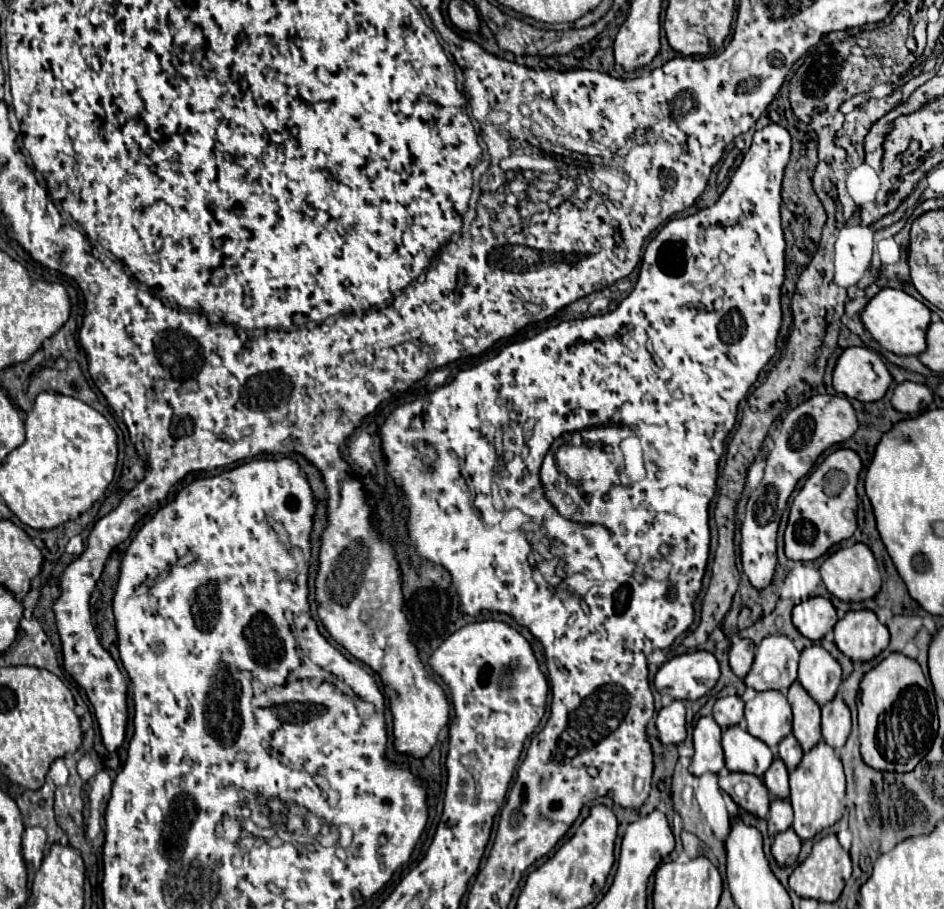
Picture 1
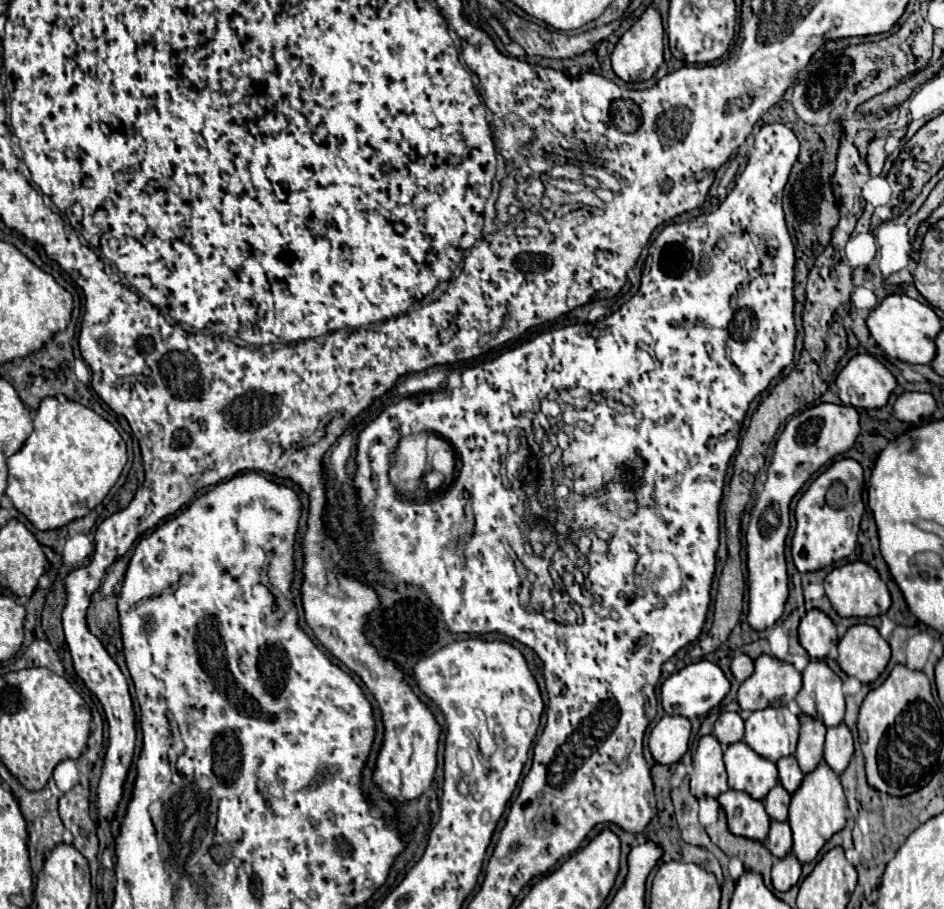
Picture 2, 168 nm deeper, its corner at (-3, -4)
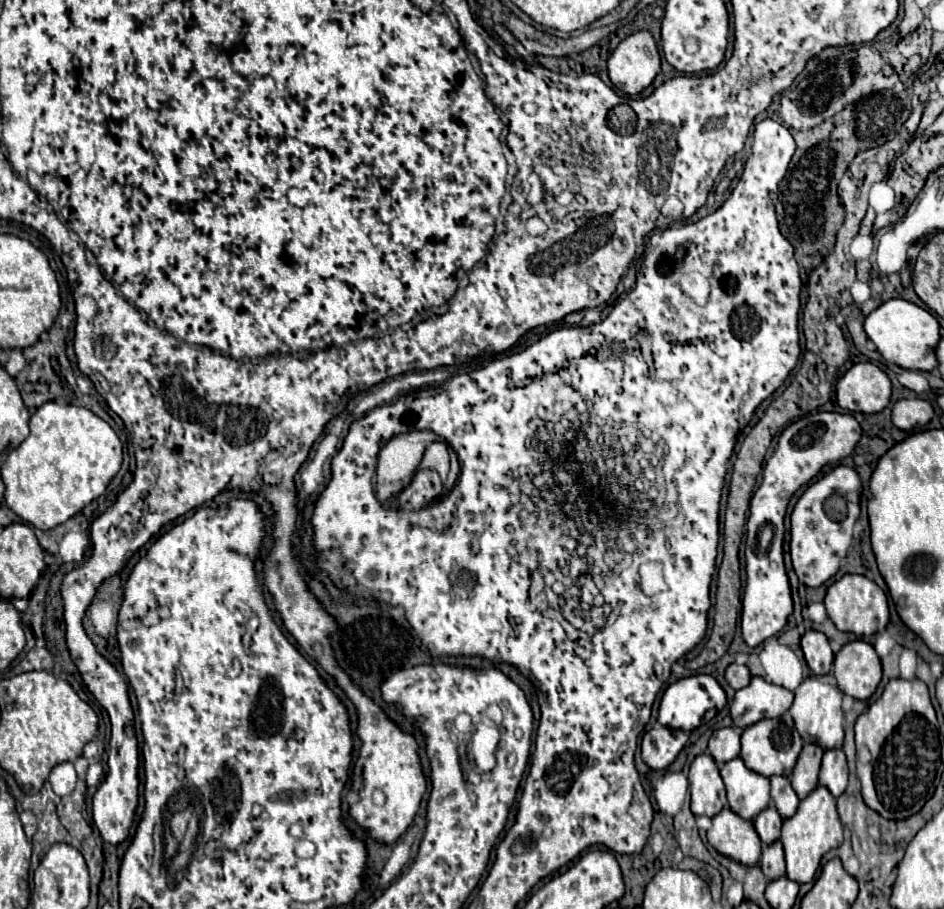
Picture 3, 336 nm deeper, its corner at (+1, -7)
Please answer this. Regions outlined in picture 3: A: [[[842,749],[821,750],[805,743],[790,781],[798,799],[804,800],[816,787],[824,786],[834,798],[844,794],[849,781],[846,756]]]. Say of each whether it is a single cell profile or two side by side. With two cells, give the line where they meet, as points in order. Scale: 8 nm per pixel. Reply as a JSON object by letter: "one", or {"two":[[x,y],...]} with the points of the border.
{"A":{"two":[[825,751],[820,762],[819,784]]}}

